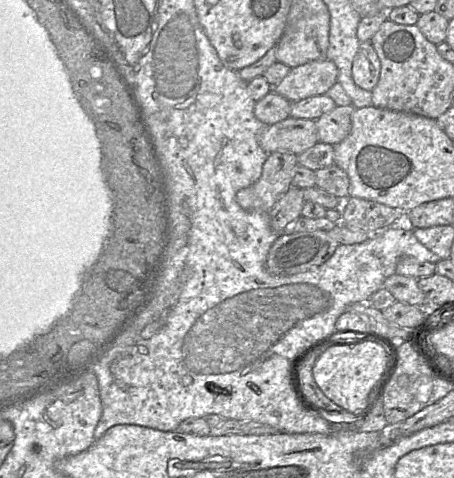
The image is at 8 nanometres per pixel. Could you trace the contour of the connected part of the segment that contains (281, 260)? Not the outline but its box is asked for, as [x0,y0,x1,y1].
[265,230,338,276]

